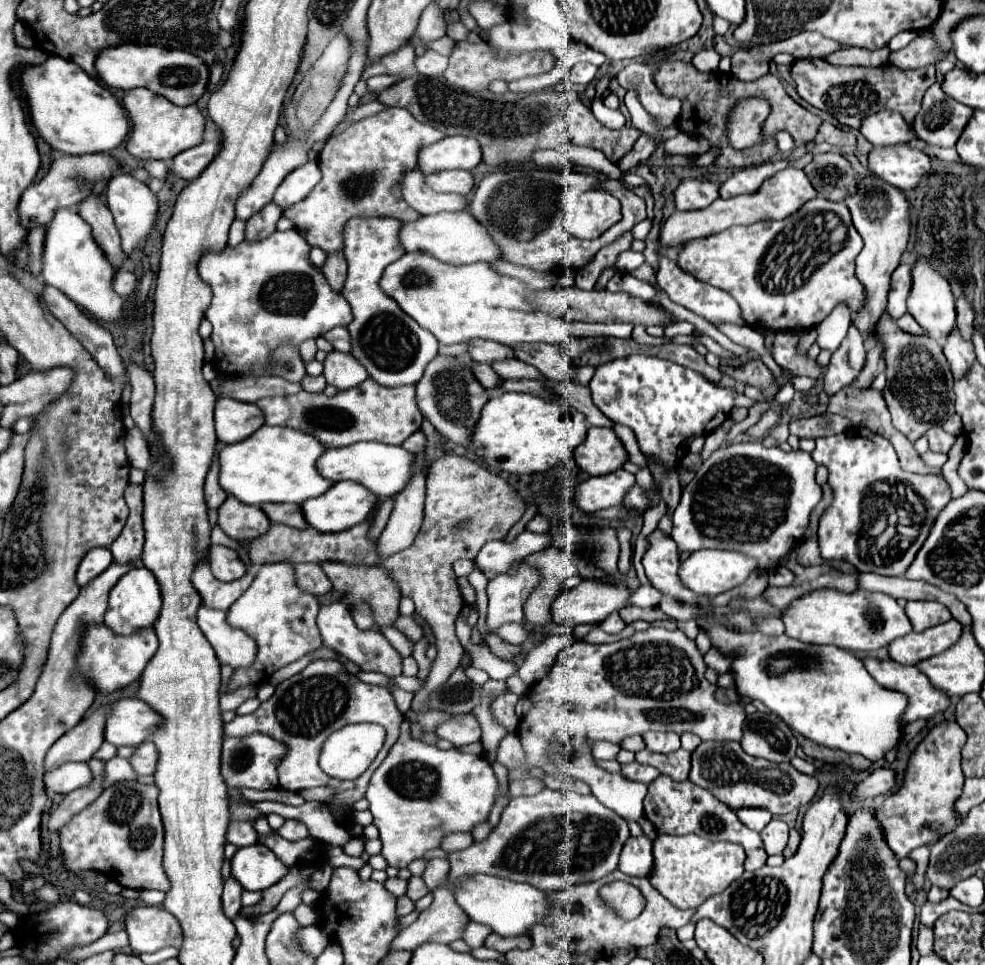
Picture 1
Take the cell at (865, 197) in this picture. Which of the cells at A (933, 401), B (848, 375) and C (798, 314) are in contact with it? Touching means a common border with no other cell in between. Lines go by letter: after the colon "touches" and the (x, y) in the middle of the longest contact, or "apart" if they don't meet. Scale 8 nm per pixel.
A: touches (873, 323)
B: touches (860, 331)
C: touches (856, 257)

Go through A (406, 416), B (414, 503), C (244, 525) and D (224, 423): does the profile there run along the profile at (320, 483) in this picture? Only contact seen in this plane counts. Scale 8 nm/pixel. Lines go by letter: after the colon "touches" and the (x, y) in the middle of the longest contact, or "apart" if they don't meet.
A: touches (299, 429)
B: apart
C: touches (242, 501)
D: touches (244, 439)

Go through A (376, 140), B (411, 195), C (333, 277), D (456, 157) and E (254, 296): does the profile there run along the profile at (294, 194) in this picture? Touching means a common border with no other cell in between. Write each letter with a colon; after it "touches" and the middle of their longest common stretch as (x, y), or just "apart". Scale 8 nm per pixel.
A: touches (312, 188)
B: apart
C: apart
D: apart
E: apart

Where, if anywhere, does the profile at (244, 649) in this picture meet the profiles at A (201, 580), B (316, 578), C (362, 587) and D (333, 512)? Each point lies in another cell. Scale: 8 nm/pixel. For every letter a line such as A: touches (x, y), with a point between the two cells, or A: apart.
A: touches (213, 607)
B: apart
C: apart
D: apart

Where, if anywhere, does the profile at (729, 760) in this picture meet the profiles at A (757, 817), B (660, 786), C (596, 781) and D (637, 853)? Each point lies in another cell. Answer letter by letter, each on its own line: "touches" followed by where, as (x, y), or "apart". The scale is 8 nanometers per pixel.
A: touches (757, 807)
B: touches (712, 794)
C: touches (721, 741)
D: apart

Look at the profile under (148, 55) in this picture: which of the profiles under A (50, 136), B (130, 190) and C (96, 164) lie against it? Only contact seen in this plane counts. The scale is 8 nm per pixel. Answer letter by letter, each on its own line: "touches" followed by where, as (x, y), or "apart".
A: touches (104, 84)
B: apart
C: apart

